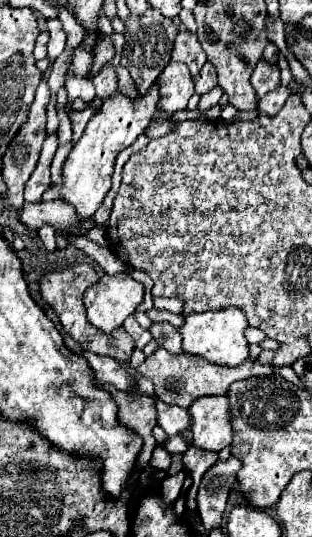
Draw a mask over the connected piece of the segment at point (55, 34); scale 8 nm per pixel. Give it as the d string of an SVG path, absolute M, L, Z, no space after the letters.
M48 19L48 33L50 33L50 41L48 41L48 59L50 63L54 63L58 59L58 55L64 51L64 43L66 43L66 33L60 25L58 19Z

